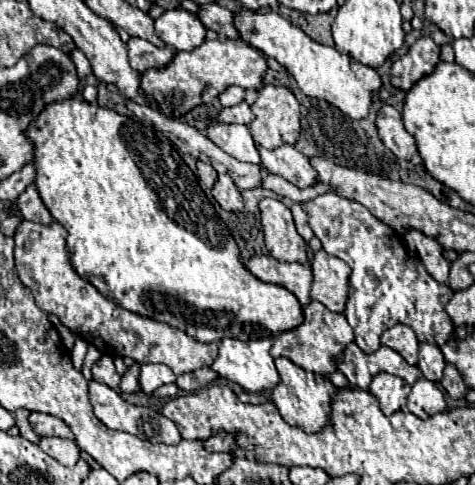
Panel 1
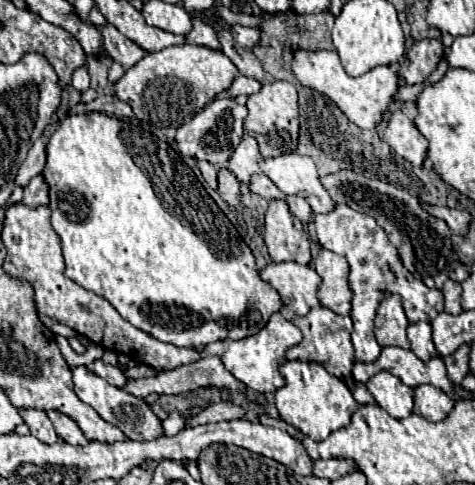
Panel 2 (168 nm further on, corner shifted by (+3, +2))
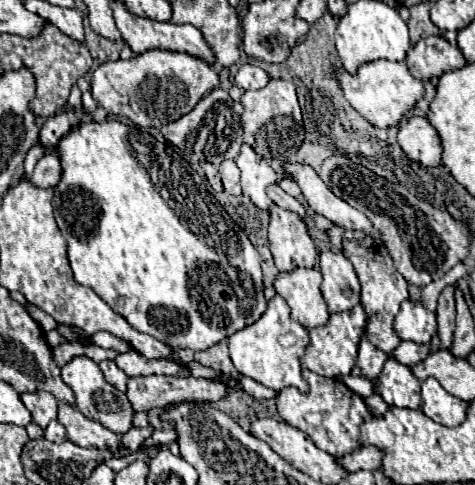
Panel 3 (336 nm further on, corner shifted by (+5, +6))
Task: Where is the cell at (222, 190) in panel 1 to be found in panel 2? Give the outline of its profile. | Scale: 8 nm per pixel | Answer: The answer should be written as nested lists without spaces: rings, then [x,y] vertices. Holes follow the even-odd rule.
[[[228,168],[218,170],[218,194],[230,206],[240,204],[240,182]]]

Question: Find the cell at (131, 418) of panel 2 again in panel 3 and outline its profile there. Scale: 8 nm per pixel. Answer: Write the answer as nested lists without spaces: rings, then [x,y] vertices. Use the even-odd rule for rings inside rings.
[[[74,356],[66,366],[62,366],[62,380],[72,388],[74,398],[76,398],[76,408],[90,420],[96,420],[110,428],[116,434],[126,434],[132,428],[132,408],[128,408],[128,398],[124,392],[112,388],[104,380],[104,374],[100,372],[98,364],[90,360],[88,356]]]

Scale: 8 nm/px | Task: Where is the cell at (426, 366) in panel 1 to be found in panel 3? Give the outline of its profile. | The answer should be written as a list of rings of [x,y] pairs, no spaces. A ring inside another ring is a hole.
[[[408,298],[402,302],[394,320],[394,330],[400,340],[412,340],[416,344],[428,344],[436,334],[436,314],[422,306],[420,300]]]

